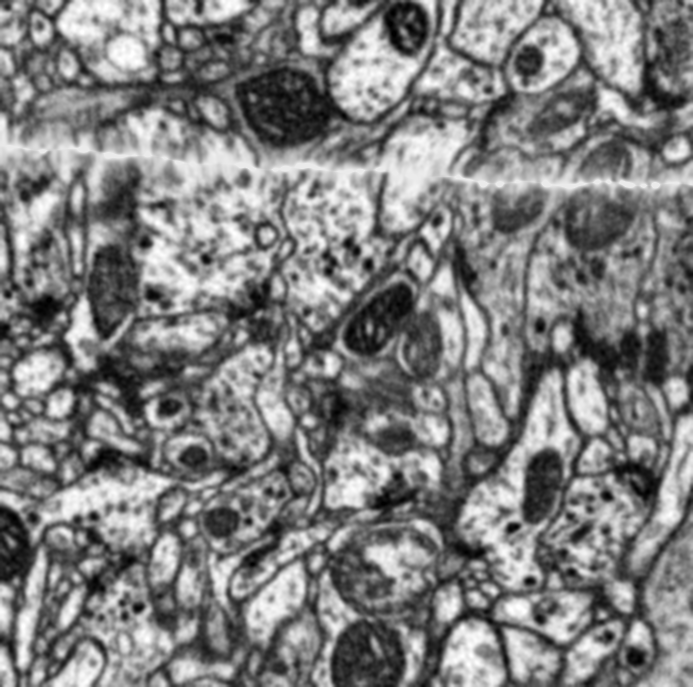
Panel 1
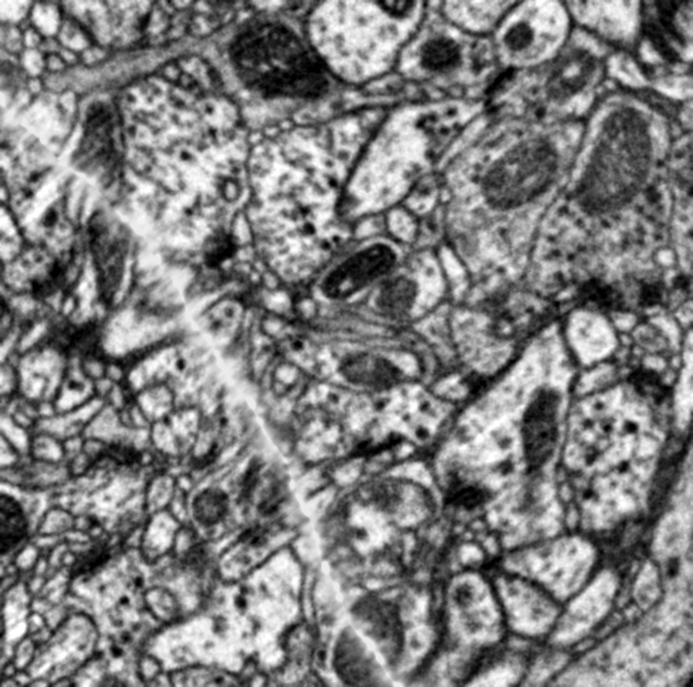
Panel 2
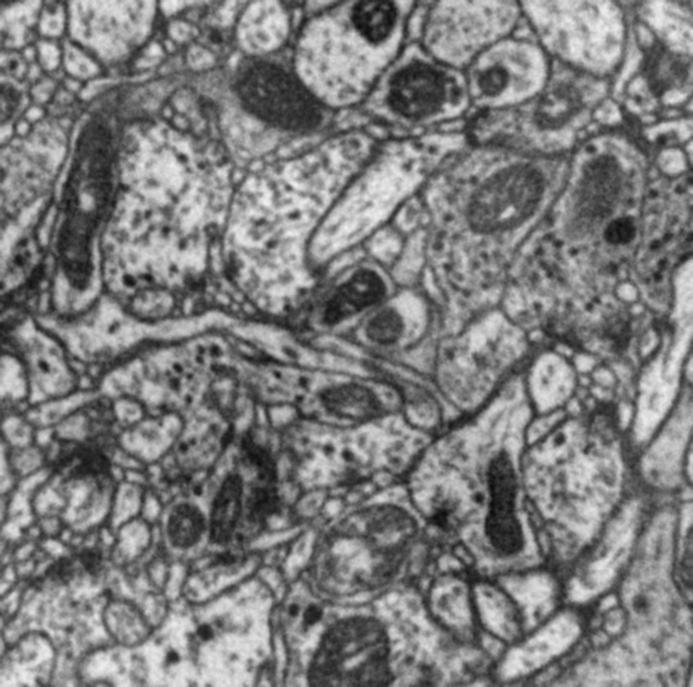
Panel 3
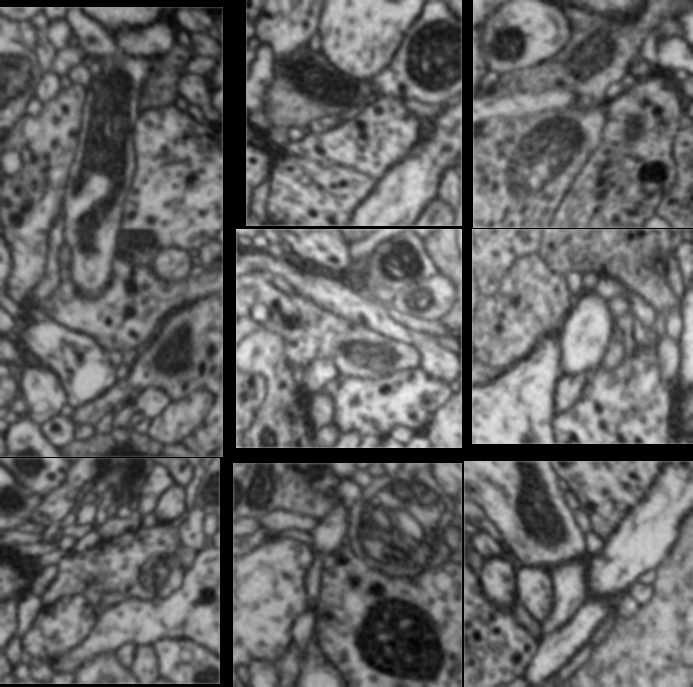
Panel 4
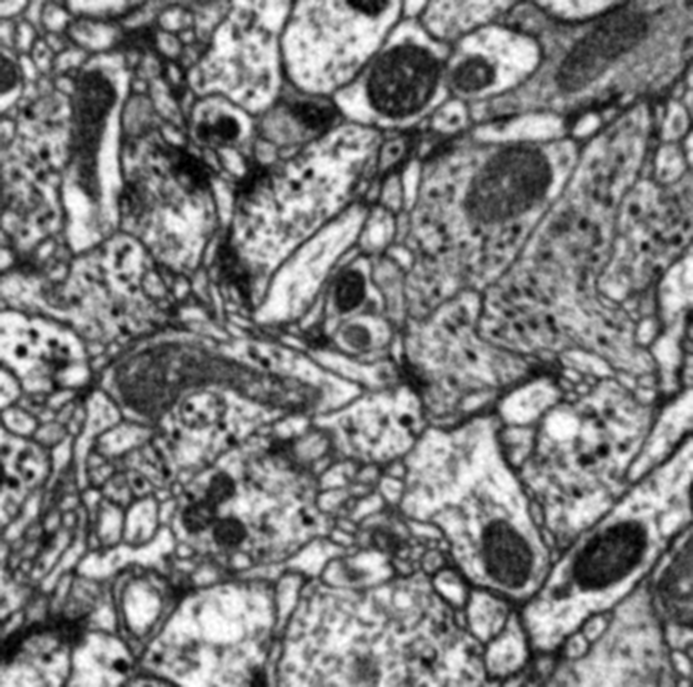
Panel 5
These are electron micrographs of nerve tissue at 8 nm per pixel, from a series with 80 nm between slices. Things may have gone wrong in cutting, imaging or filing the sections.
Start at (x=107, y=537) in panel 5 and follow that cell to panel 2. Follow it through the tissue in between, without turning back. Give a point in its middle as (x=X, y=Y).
(x=161, y=492)

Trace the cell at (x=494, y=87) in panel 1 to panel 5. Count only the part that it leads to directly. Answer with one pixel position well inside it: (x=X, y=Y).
(x=401, y=84)

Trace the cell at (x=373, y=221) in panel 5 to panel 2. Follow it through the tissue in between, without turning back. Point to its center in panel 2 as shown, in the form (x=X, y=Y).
(x=401, y=226)

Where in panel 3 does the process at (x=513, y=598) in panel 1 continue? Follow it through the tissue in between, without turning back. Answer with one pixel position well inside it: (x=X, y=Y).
(x=537, y=593)

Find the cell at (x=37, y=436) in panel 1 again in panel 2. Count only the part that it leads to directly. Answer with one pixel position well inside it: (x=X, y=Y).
(x=61, y=427)

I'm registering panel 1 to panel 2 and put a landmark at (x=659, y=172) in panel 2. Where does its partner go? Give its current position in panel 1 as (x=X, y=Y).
(x=649, y=200)

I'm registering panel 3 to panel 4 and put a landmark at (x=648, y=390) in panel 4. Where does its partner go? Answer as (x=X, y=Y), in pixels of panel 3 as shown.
(x=602, y=427)

